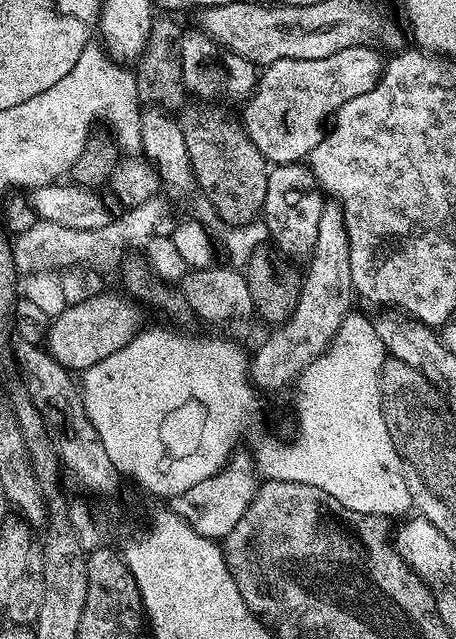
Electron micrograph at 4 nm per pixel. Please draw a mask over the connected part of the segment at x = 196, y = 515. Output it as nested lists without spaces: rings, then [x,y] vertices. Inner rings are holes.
[[[235,464],[225,467],[210,480],[204,480],[202,484],[187,490],[185,494],[171,499],[172,513],[202,537],[223,540],[227,534],[234,532],[234,524],[242,520],[246,508],[252,503],[252,498],[258,489],[257,475],[249,470]]]

